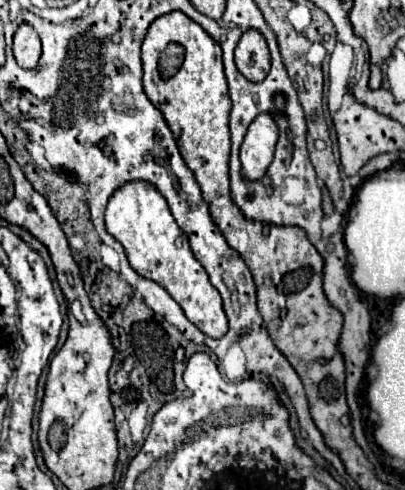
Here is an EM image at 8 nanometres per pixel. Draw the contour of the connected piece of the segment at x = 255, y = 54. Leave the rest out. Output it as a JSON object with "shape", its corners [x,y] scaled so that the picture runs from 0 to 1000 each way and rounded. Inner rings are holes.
{"shape":[[[635,61],[600,65],[585,98],[580,98],[580,131],[585,143],[615,167],[644,167],[664,147],[664,118],[659,118],[659,90],[654,78]]]}

